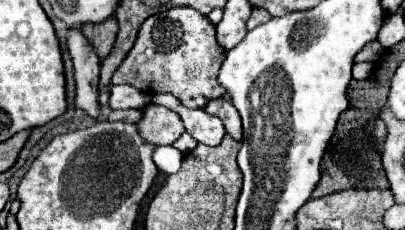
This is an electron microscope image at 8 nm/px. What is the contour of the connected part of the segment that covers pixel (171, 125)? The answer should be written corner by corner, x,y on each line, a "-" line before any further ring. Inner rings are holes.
149,104
143,112
145,112
145,116
137,124
137,128
139,128
141,136
155,146
173,144
185,132
185,126
183,126
183,120
179,118
179,114
165,106

